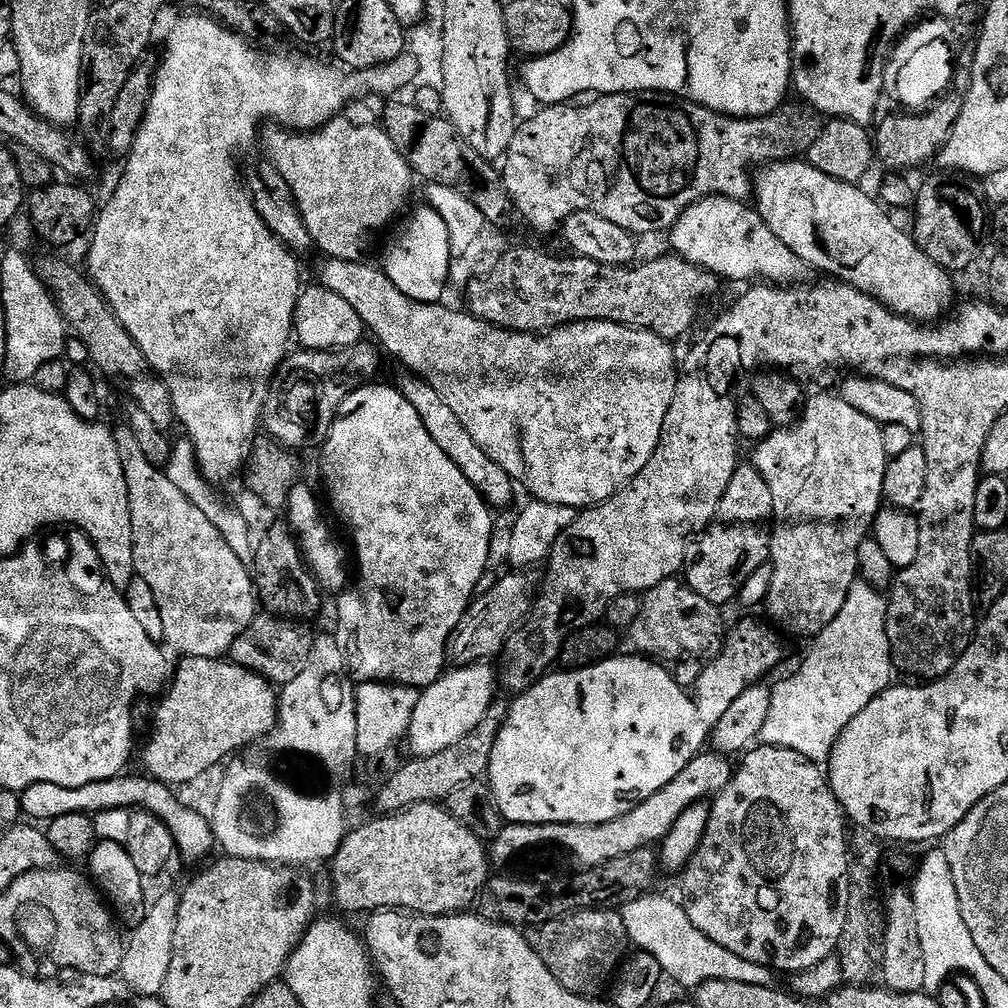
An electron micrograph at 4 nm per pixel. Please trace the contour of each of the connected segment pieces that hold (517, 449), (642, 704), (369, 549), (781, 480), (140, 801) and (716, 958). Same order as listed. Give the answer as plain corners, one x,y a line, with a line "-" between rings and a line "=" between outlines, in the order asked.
331,258
323,261
325,264
320,268
319,283
323,287
329,288
334,294
338,294
358,313
358,318
362,318
365,329
372,332
375,343
379,345
385,353
389,352
396,360
404,363
403,367
409,372
414,372
421,376
438,394
442,394
442,402
454,410
458,417
458,422
466,426
466,431
470,433
470,438
506,470
506,474
517,485
524,484
524,488
529,492
529,497
550,502
558,506
570,506
577,510
593,508
595,504
606,502
614,494
618,494
626,485
650,462
654,450
660,445
662,439
662,426
666,422
666,414
670,410
670,402
674,402
676,393
676,377
678,375
678,356
669,341
664,340
658,334
648,332
644,328
627,328
624,324
615,324
605,320
578,320
575,324
565,324
563,328
554,328
543,334
533,334
531,332
514,332
507,328
497,328
495,324
488,324
484,320
479,320
467,310
455,312
452,308
444,308
443,303
423,304
417,300
406,298
394,282
384,273
383,267
376,268
364,260
334,260
=
744,620
736,629
729,631
724,638
724,649
719,656
705,668
700,675
694,691
700,699
700,708
687,696
685,689
677,682
675,675
667,667
653,662
640,654
623,656
617,654
608,660
601,660
599,664
592,664
588,668
574,668
571,670
549,671
547,676
542,677
533,688
526,692
521,692
511,701
508,709
508,717
498,734
498,742
494,742
494,752
490,754
488,771
486,773
486,783
492,790
492,797
496,799
496,808
501,816
510,824
601,824
610,822
614,818
622,818
634,806
646,802
650,794
658,794
666,786
666,782
674,782
682,770
694,757
701,755
702,749
709,743
713,730
718,726
718,722
730,710
732,703
753,684
761,683
767,672
772,672
780,664
780,659
784,656
784,644
780,641
781,633
777,631
771,623
763,624
760,620
=
369,382
358,391
350,393
346,402
342,402
340,415
336,417
330,434
324,439
322,445
324,484
328,487
328,496
332,499
337,514
344,519
345,526
352,531
352,544
356,547
354,564
355,567
356,564
360,567
360,577
357,578
356,585
354,585
354,580
351,587
339,593
340,601
336,604
334,635
336,643
342,646
347,671
357,681
391,682
423,690
429,688
445,671
445,652
448,640
454,634
455,628
462,622
469,604
477,595
476,587
479,586
480,579
483,578
484,571
488,568
488,559
492,556
492,516
494,516
494,512
480,497
480,491
462,474
462,470
458,470
458,466
454,466
454,462
450,462
450,458
446,454
442,454
438,442
434,442
434,438
430,438
426,426
422,424
418,410
414,410
414,406
410,406
410,402
406,402
399,387
387,388
386,385
380,383
=
839,395
833,396
812,396
807,397
804,412
800,416
799,422
791,428
776,428
764,440
755,445
756,453
750,456
751,463
756,465
756,469
766,478
766,486
770,486
770,498
774,498
774,510
772,511
772,554
770,563
772,566
772,577
770,578
770,590
766,601
766,609
773,625
779,626
785,633
789,632
792,636
808,636
815,638
820,635
834,618
838,618
838,610
846,606
848,591
853,584
857,583
860,567
858,566
858,546
862,546
864,540
869,539
876,523
876,516
882,510
884,499
884,475
890,457
882,443
882,425
874,422
874,418
866,418
862,410
854,410
=
121,774
114,779
106,779
102,782
94,782
87,786
68,788
57,786
53,783
35,783
34,786
25,788
21,792
21,813
31,821
47,822
55,817
61,817
63,814
87,812
95,814
104,809
140,809
141,811
151,812
158,818
162,818
167,822
167,828
175,838
177,853
182,857
194,862
208,855
210,850
215,849
215,836
213,834
211,821
204,817
196,810
186,806
173,792
169,785
162,783
160,780
155,780
144,774
140,776
128,776
129,774
=
645,894
639,896
622,909
624,925
628,931
628,939
641,952
649,952
662,966
665,977
670,981
677,980
682,987
694,990
702,982
725,980
726,982
754,982
755,984
772,984
773,969
763,968
754,962
746,962
746,958
738,958
738,954
730,954
726,946
718,946
702,930
690,922
683,907
675,899
668,896

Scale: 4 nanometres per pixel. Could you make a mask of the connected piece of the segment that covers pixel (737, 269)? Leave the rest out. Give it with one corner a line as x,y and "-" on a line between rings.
707,196
691,204
670,230
671,251
694,266
713,272
728,280
764,281
777,286
792,286
810,272
808,265
766,226
755,207
744,200
731,200
729,196

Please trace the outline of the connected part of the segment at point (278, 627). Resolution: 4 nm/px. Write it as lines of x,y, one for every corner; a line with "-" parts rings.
257,614
244,633
232,643
230,659
232,663
242,666
251,672
257,672
273,686
283,686
294,682
302,670
310,662
310,650
314,643
313,637
300,632
295,619
275,614

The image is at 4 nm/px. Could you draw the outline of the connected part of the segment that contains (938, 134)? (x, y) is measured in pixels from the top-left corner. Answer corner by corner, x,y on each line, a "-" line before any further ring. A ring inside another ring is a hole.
948,94
935,106
929,107
923,114
902,114
904,116
888,116
880,124
880,129
875,129
874,143
879,163
889,164
892,170
904,170
900,168
916,168
927,160
935,161
940,155
940,149
948,143
950,134
954,130
954,122
958,122
958,114
964,105
959,95

